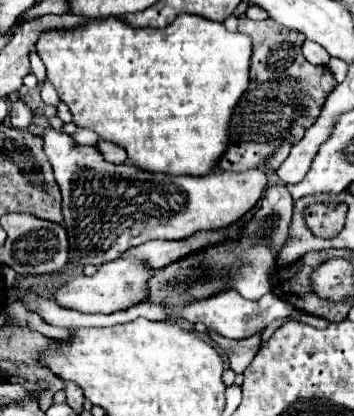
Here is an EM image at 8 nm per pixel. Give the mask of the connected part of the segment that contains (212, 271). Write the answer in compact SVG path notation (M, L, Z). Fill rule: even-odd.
M285 184L269 186L263 194L263 206L245 224L241 232L241 240L211 246L175 264L169 264L161 270L153 270L153 276L149 280L147 302L177 308L189 304L191 300L209 298L227 288L235 288L247 300L259 300L263 294L271 290L271 270L275 266L275 258L271 256L271 250L279 252L285 240L289 238L287 232L289 232L291 216L293 216L293 198L287 186Z

